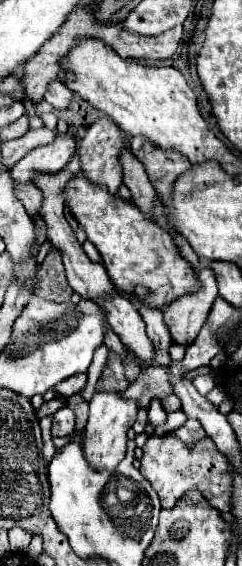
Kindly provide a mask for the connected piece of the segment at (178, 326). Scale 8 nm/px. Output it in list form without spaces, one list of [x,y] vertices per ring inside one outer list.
[[[210,264],[198,272],[200,290],[188,296],[180,296],[164,308],[164,322],[172,334],[172,340],[178,344],[192,344],[198,336],[202,324],[208,318],[212,302],[218,296],[216,274],[212,274]]]

